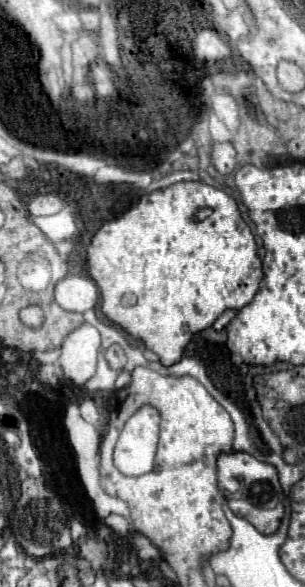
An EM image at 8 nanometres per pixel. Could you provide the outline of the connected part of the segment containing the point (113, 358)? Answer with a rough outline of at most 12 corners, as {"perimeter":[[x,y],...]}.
{"perimeter":[[118,345],[106,351],[112,369],[124,369],[126,357]]}

